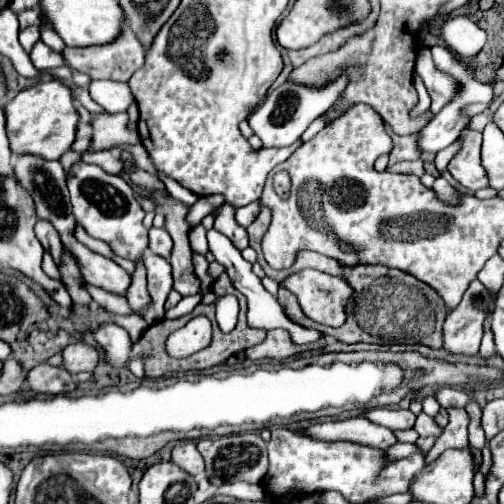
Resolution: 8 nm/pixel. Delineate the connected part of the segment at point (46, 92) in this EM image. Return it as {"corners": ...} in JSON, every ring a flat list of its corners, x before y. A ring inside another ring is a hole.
{"corners":[[40,82,22,90,4,106,4,116,10,150,14,154,34,154,46,160,58,160,64,152,70,150,76,136,78,112,72,100,72,92,60,82]]}

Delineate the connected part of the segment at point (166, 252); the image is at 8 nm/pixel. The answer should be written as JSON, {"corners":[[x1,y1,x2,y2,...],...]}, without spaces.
{"corners":[[150,228,150,250,162,258,170,258,172,252,172,238,164,228]]}

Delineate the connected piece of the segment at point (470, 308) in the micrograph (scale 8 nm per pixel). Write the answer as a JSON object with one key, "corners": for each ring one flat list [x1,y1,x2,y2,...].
{"corners":[[474,280,464,292,462,302,444,322,444,348,456,354,476,354,482,340,482,322,488,318,490,290]]}

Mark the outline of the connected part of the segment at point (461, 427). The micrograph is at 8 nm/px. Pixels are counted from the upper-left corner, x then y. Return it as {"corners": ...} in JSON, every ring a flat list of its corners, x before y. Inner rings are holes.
{"corners":[[448,408,448,414,450,414,448,426,444,428,442,436,434,442,434,446,430,448,426,462,436,460,448,448,468,448,468,432,466,432,468,414,466,414,466,410,464,408]]}

